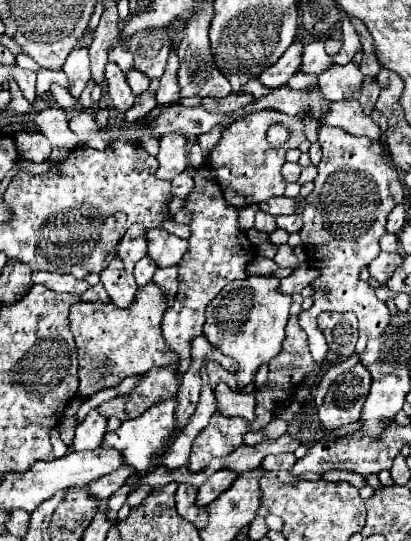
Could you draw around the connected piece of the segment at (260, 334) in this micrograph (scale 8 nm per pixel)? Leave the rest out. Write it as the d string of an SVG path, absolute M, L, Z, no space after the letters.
M247 276L239 280L239 288L221 290L205 308L205 326L203 334L225 356L233 358L237 364L235 380L239 386L247 386L253 382L259 366L267 364L281 352L281 344L285 338L285 326L291 308L291 296L277 292L279 280L269 276Z

